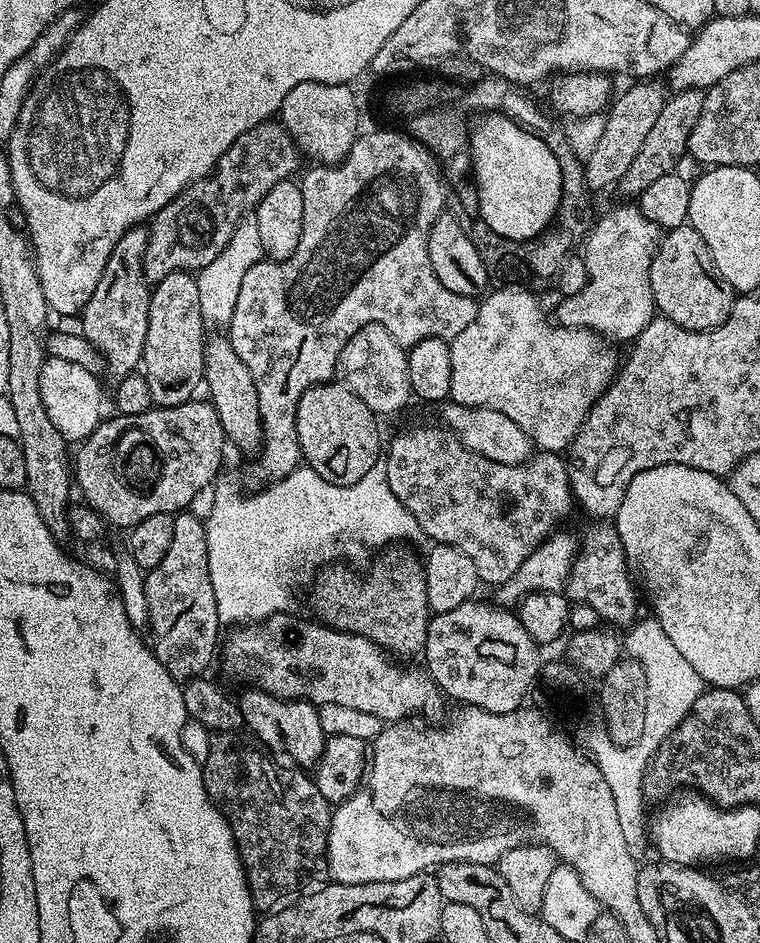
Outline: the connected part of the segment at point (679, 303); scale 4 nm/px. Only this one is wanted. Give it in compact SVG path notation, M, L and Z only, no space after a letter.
M686 222L661 237L650 266L650 286L657 311L686 330L710 332L726 322L732 309L734 290L718 274L702 236Z

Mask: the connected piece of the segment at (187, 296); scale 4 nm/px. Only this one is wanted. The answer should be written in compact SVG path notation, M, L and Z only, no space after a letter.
M191 272L166 274L166 278L155 281L151 289L150 314L146 330L146 346L142 361L142 374L150 386L153 405L161 408L177 408L197 395L196 387L201 387L204 378L204 346L206 325L199 305L197 277Z

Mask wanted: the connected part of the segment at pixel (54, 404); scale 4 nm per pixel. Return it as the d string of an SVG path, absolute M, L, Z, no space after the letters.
M49 355L42 366L42 406L46 406L46 414L50 422L54 422L58 434L66 442L82 442L100 425L104 408L104 392L100 389L100 376L90 374L90 370L82 370L75 362L66 362L63 358Z

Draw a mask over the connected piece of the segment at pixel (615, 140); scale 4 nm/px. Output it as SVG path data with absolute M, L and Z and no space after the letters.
M648 78L643 82L629 84L632 85L621 96L619 93L611 101L604 116L602 138L599 139L598 146L594 146L594 154L590 154L590 158L583 161L585 182L592 190L615 189L619 185L622 174L626 174L626 169L634 163L638 150L642 150L642 142L646 139L649 130L654 127L654 121L658 119L658 114L664 105L666 88L659 79Z

